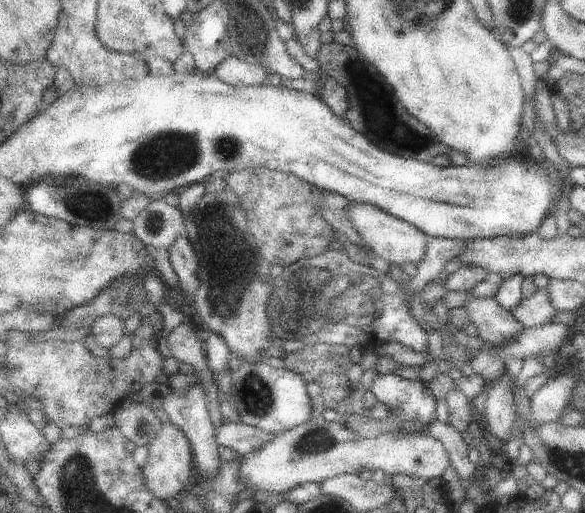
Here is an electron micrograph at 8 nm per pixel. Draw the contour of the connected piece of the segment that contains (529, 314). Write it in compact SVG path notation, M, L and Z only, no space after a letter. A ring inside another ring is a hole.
M537 290L529 299L520 301L520 305L512 312L525 325L526 328L542 327L551 324L559 309L553 302L551 291Z

